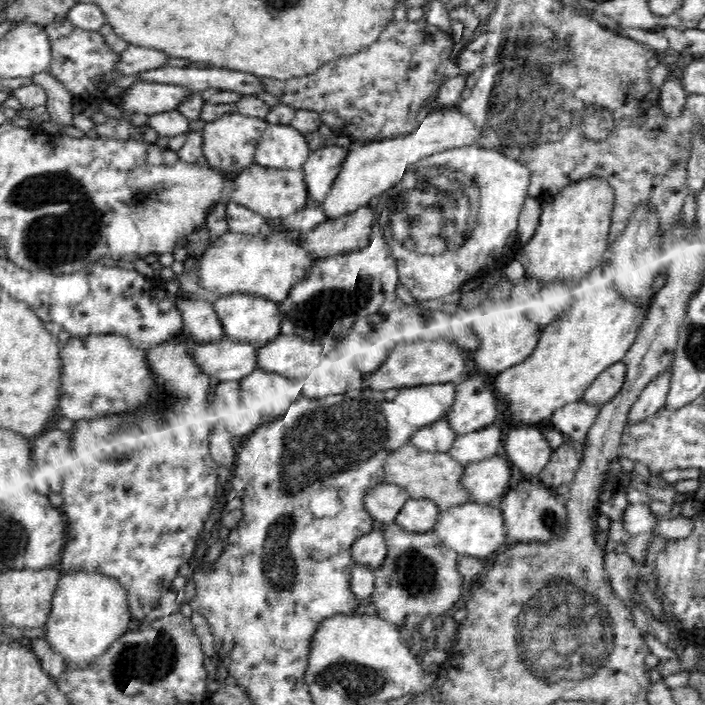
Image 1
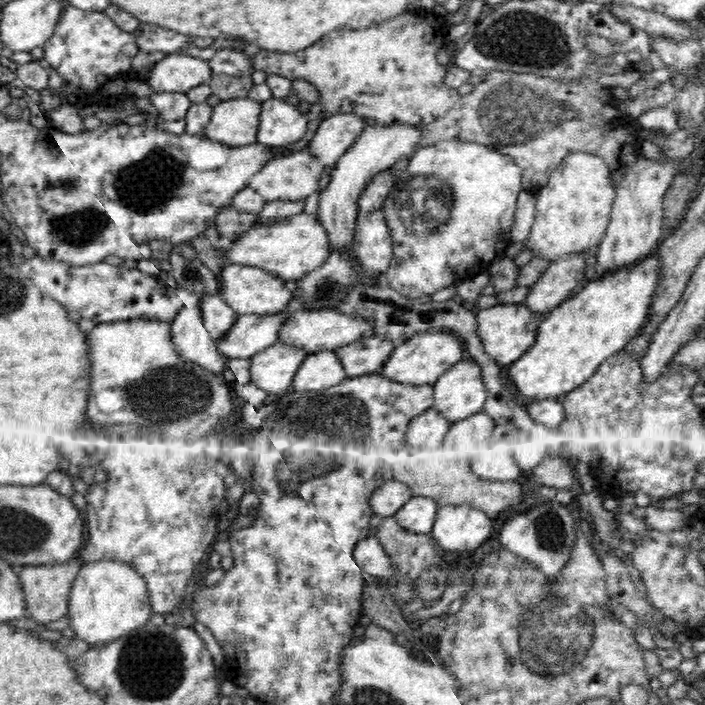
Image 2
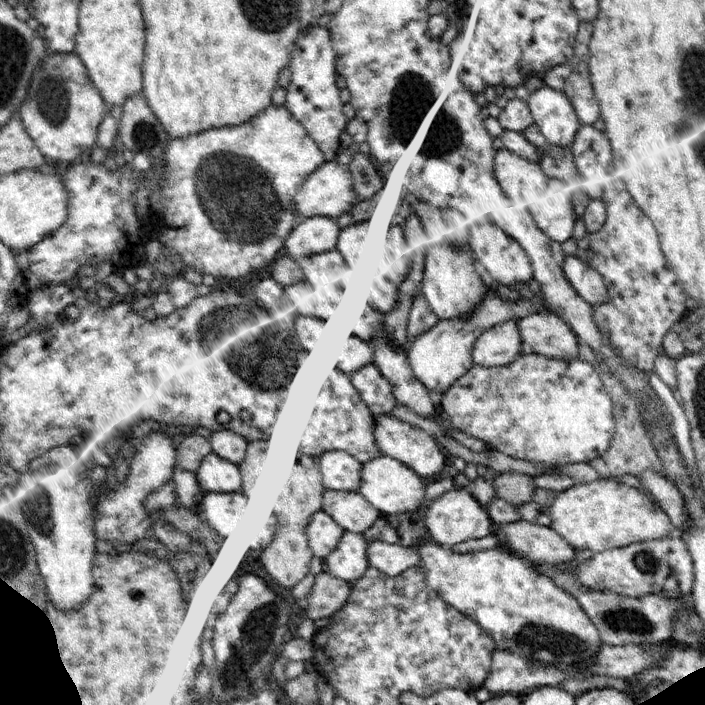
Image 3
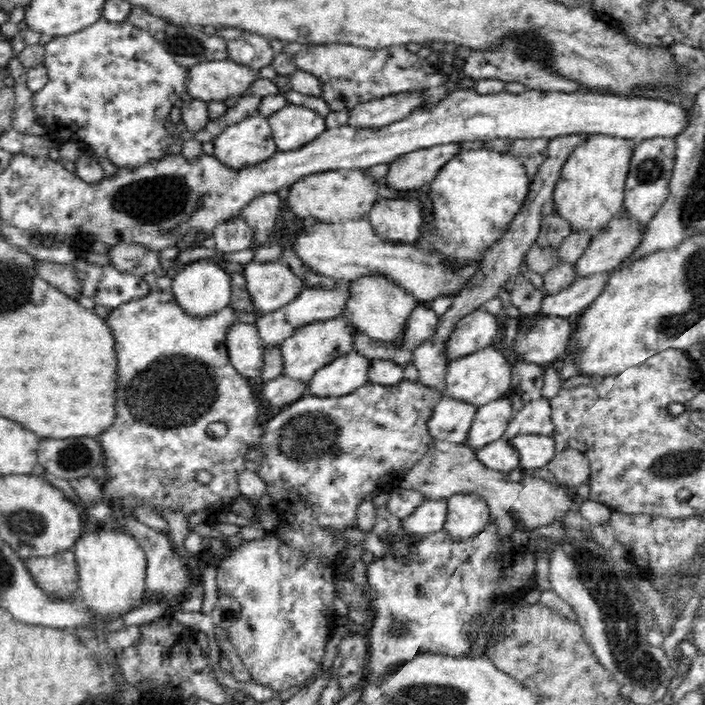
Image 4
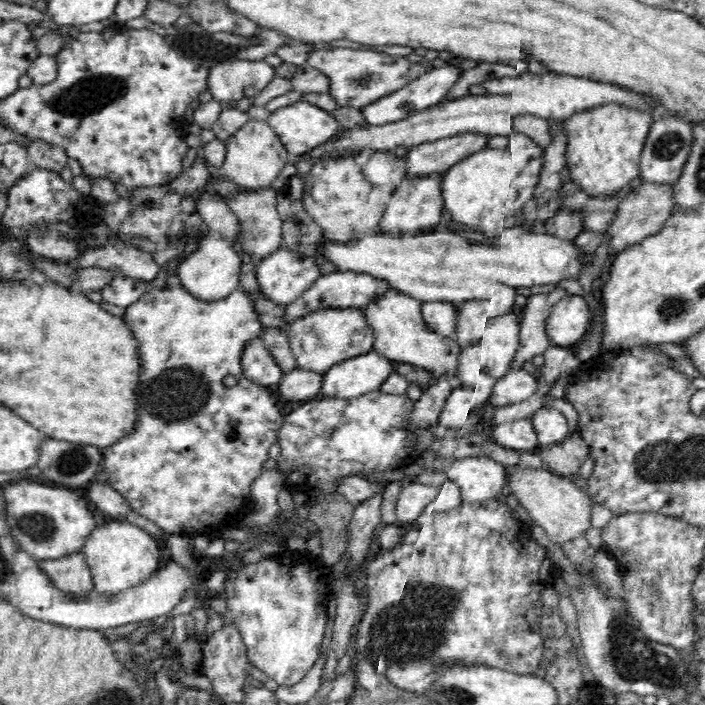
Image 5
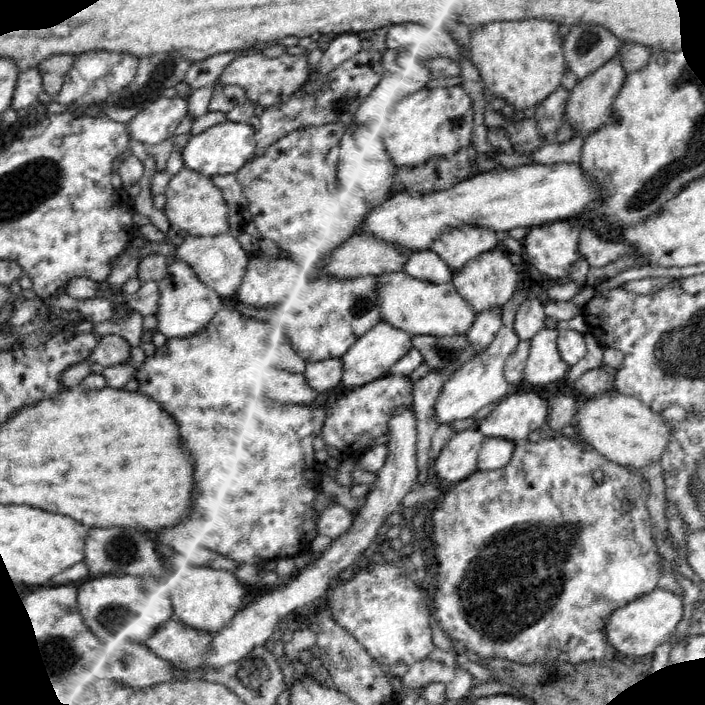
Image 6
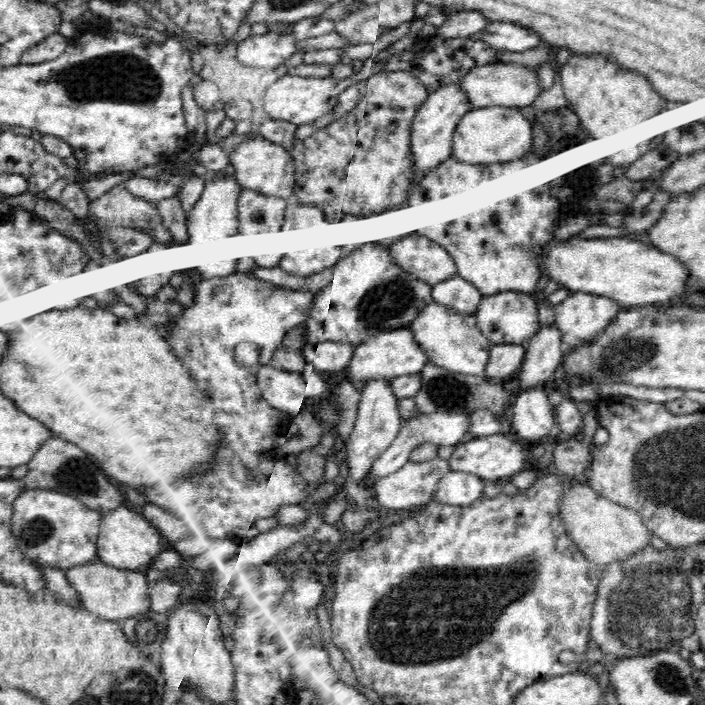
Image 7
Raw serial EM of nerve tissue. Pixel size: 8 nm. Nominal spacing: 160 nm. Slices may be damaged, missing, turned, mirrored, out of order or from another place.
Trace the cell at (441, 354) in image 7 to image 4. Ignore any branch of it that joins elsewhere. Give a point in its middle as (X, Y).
(380, 309)

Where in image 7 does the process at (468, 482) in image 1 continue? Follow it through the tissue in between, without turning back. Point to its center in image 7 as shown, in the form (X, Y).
(533, 416)

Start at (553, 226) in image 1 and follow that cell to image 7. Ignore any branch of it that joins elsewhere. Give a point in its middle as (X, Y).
(615, 106)

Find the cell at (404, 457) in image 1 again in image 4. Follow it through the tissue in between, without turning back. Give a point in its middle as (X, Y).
(446, 469)

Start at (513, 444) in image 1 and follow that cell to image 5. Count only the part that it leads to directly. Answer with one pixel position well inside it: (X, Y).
(552, 427)

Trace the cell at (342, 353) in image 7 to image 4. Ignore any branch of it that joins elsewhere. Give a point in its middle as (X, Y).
(283, 391)

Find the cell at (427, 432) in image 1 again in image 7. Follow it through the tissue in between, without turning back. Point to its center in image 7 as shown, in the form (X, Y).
(505, 360)

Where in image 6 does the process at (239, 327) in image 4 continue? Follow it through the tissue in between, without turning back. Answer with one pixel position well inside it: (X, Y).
(283, 387)

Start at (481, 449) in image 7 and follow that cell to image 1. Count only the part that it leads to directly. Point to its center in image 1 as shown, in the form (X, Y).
(477, 530)

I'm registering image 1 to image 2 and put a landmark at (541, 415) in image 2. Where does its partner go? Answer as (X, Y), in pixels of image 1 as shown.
(559, 413)

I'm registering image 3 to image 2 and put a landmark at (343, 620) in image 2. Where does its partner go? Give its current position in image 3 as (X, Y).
(87, 430)

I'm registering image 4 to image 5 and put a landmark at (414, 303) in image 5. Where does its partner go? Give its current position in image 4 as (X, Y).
(410, 301)

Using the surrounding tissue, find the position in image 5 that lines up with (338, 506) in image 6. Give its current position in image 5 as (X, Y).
(280, 504)

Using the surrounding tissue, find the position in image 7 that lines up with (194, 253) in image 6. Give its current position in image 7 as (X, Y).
(234, 198)

